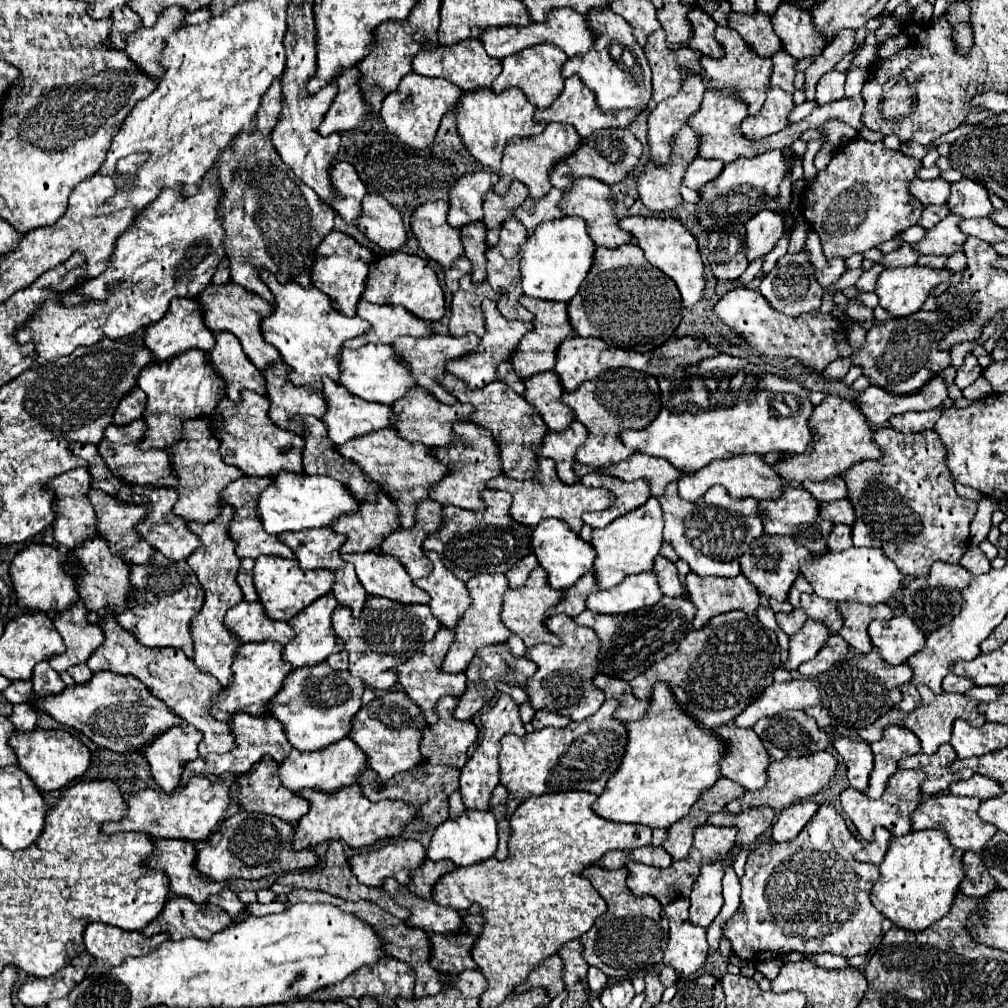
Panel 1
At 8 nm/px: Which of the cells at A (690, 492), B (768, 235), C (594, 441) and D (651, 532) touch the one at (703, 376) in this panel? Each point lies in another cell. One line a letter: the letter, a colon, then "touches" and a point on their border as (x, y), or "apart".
A: touches (724, 458)
B: apart
C: touches (644, 427)
D: apart

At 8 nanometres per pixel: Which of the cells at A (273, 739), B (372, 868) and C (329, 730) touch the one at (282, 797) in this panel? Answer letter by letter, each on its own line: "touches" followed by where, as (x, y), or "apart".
A: touches (258, 761)
B: apart
C: apart

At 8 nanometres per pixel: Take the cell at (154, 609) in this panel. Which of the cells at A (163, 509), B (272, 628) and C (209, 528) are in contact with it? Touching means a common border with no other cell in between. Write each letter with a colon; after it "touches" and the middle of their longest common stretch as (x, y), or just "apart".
A: touches (169, 558)
B: apart
C: touches (201, 606)

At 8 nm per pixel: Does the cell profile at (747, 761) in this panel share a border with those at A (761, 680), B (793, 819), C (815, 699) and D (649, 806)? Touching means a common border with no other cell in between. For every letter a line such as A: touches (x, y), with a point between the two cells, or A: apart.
A: touches (722, 725)
B: apart
C: touches (741, 727)
D: touches (726, 751)

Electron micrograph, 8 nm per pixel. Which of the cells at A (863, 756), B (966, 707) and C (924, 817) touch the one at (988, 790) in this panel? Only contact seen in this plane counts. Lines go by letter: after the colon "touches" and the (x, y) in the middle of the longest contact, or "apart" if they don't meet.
A: apart
B: apart
C: touches (964, 796)

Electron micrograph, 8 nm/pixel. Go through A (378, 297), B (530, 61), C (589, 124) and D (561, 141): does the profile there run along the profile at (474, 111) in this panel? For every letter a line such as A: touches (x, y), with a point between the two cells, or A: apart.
A: apart
B: touches (521, 91)
C: touches (538, 120)
D: touches (518, 137)

